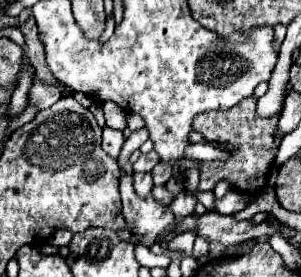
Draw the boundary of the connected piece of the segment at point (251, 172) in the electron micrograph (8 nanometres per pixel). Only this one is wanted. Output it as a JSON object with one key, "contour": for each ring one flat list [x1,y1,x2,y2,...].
{"contour":[[249,96,245,98,245,102,239,102,237,106,229,108,229,110,213,110,209,114,199,114,193,120,193,128,197,132,201,132,207,140,217,140,217,142,229,142,233,146,231,150,231,158,227,162,205,162,201,166,201,182,199,182,199,190,213,190,215,182,225,178,229,180,235,190,257,196,261,192,263,186,267,186,269,177,269,168,271,168,271,160,277,152,279,142,273,140,275,130,277,130,277,118,257,118,255,114,255,98]]}

